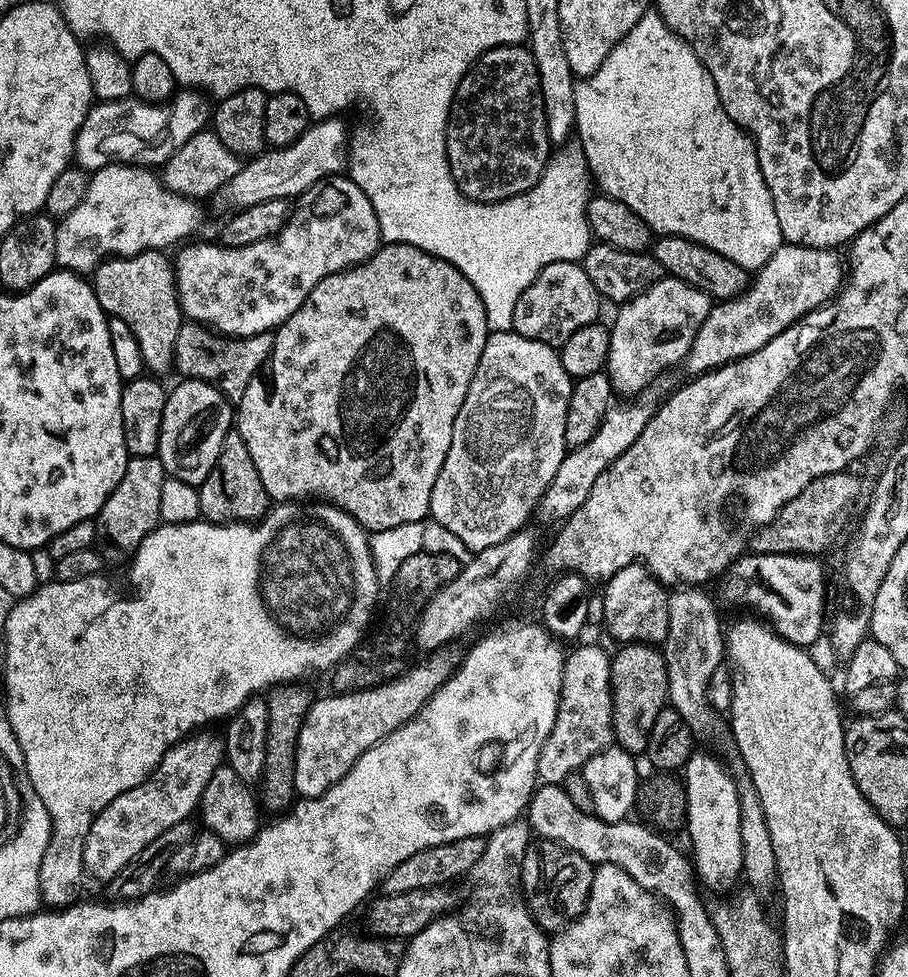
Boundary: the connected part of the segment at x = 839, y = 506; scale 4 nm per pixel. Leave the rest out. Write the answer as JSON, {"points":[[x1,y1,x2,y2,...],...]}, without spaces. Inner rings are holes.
{"points":[[852,470,831,472,822,478,814,478,802,494,786,502,780,513,766,526,759,528,752,537,751,551,775,556,819,557,832,544,832,523,844,516,844,511,860,496,860,480]]}

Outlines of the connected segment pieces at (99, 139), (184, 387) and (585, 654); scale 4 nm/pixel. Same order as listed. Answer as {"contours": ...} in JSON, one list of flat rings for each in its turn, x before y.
{"contours":[[[180,90,163,103,148,103,137,98,100,100,93,103,76,135,74,160,85,170,111,164,163,166,194,134,209,127,213,105,200,90]],[[187,378,179,382,178,386,168,392,157,456,171,479,199,487,221,453,225,434,233,427,234,410,231,401,212,384]],[[584,644,567,653,564,661,562,690,554,730,538,756,536,775,540,784,563,785,564,780,581,771,594,754,613,743,612,732,612,661,596,644]]]}

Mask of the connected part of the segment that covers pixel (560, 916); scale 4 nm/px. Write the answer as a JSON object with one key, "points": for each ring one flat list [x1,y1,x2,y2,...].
{"points":[[533,839,526,850,526,858,522,858,522,874,520,875,520,887,528,912,534,918,538,927,545,933,556,934,574,923,586,910,588,895,592,889,592,874,594,866,582,854,570,850,566,846,556,844,553,840]]}

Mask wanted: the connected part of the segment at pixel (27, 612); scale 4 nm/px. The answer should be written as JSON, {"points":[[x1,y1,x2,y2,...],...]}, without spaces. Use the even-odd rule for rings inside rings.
{"points":[[280,502,275,506,269,507,263,517,255,522,233,522,231,524,214,524,211,522,197,522,195,524,161,523,160,527,150,532,142,543,136,545,134,555,136,557,132,560,132,569,128,572,128,584,132,587,132,596,126,597,125,600,116,600,113,604,108,604,108,584,104,581,105,577,103,575,78,578,78,582,62,582,55,579,50,584,40,584,31,595,17,599,13,609,10,610,8,620,6,620,5,662,2,665,2,671,4,671,4,692,8,695,6,711,10,718,10,726,18,738,18,746,22,746,22,754,24,755,22,768,28,771,28,780,32,783,29,784,31,791,36,792,38,798,42,798,42,806,46,806,46,810,52,819,52,837,46,848,46,854,42,858,42,870,40,871,40,894,43,903,48,906,67,906,77,903,78,896,76,896,76,891,80,888,80,879,85,879,86,876,86,869,84,867,86,834,90,834,90,826,94,822,96,815,106,806,110,806,110,802,114,802,114,798,118,798,118,794,126,794,126,790,134,790,134,786,146,782,146,778,160,765,169,748,174,747,184,737,193,735,197,731,192,727,192,648,196,648,196,640,192,640,192,628,196,628,196,624,200,624,200,720,196,720,196,727,200,730,205,726,212,726,210,724,214,723,215,720,224,722,237,715,242,705,248,700,253,699,257,694,267,693,277,686,291,685,293,682,303,681,304,679,302,678,307,672,325,671,324,673,327,673,335,668,341,660,347,660,349,656,355,653,356,649,360,647,365,639,366,633,364,631,367,630,368,623,372,620,372,611,376,608,376,599,379,598,380,588,382,588,382,581,378,578,374,558,372,557,369,533,364,531,364,528,353,516,347,516,344,513,344,509,327,502]]}

